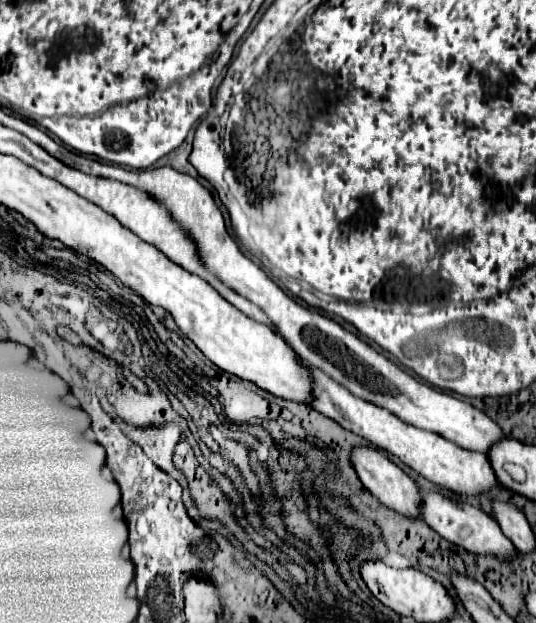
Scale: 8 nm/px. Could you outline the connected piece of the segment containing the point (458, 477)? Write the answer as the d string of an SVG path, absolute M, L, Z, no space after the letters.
M299 356L299 362L305 368L309 368L311 408L315 408L317 412L335 420L345 430L351 430L351 432L359 434L361 438L369 440L371 444L395 454L397 458L401 458L401 462L405 462L409 468L413 468L415 472L419 472L427 480L431 480L439 486L447 486L453 492L475 494L475 492L483 492L487 488L493 488L497 484L493 468L491 468L485 454L459 448L459 446L451 444L451 440L445 440L443 436L439 436L437 432L429 432L429 430L421 430L421 428L415 428L411 424L405 424L403 420L395 418L395 414L387 412L387 408L379 408L377 404L371 404L367 400L359 400L357 396L347 392L347 388L343 388L343 384L331 380L331 376L327 376L319 368L307 364L307 360L303 360L301 356Z

